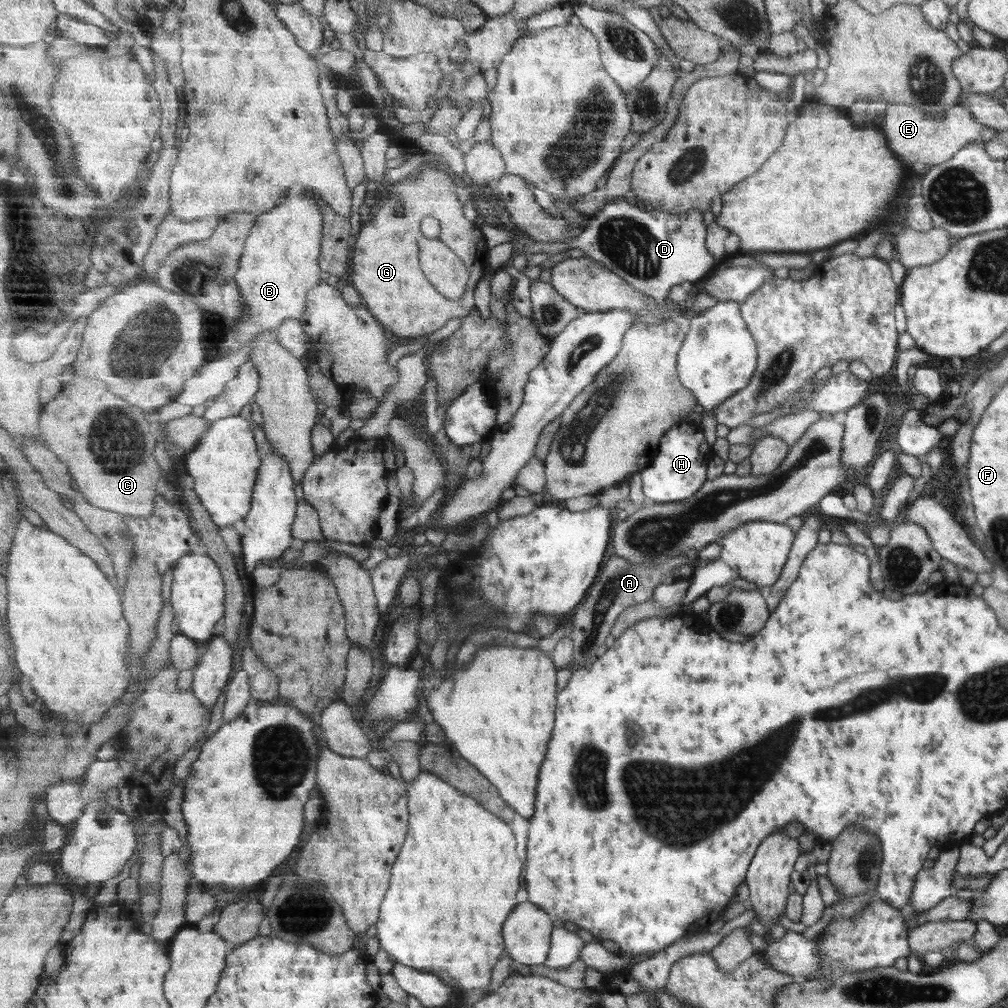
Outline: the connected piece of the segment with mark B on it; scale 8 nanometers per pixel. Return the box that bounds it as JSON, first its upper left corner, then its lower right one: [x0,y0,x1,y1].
[223,186,325,355]

